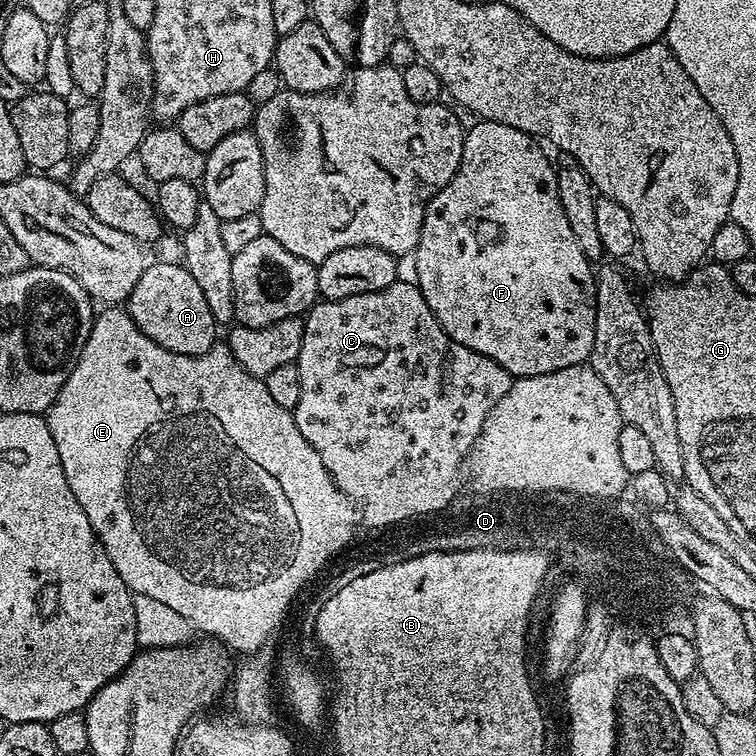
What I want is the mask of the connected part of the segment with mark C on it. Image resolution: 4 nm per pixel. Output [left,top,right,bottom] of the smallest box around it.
[294,282,514,523]

